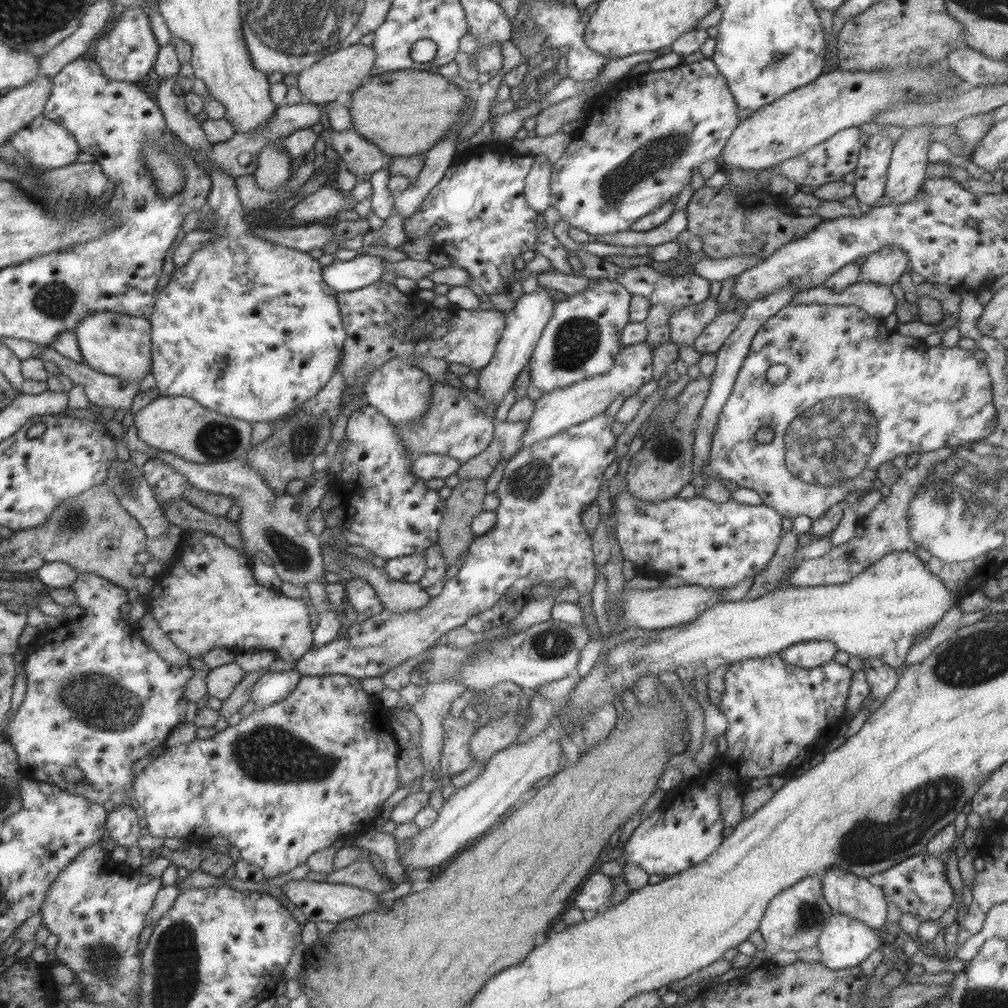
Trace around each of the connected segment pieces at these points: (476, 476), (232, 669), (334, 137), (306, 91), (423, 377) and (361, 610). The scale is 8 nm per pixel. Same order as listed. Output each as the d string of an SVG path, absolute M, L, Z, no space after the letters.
M493 436L489 446L477 456L473 456L467 462L460 463L457 468L457 476L460 480L483 480L485 481L495 464L501 458L501 442Z
M235 663L223 664L211 668L206 674L206 693L210 698L225 701L245 672Z
M323 130L318 136L323 137L325 145L335 151L339 162L358 178L368 172L387 171L391 164L391 155L384 154L375 144L363 139L359 133Z
M358 42L321 57L298 74L297 89L301 93L302 102L323 105L333 103L337 96L353 93L369 79L373 59L375 59L373 46L371 44L362 45Z
M398 359L389 360L382 368L369 374L363 384L366 403L388 418L393 425L409 426L419 420L431 404L431 381L427 373L415 366L402 364Z
M354 578L349 582L341 581L345 586L344 592L353 609L360 617L369 617L383 611L383 604L375 595L375 590L366 582L359 578Z

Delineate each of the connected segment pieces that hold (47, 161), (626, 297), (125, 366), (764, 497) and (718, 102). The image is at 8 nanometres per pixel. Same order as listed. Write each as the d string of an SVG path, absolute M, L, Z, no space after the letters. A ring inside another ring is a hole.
M42 115L13 134L9 144L34 170L51 170L75 163L80 152L71 133Z
M607 278L589 279L589 284L565 300L553 304L551 318L543 326L539 340L528 361L530 385L547 394L579 380L610 371L621 349L619 335L629 322L632 297L618 282Z
M105 310L85 316L75 326L74 335L81 357L91 369L109 376L118 376L125 384L136 384L141 382L152 368L150 332L148 320Z
M795 304L785 305L763 326L755 332L749 346L749 352L733 382L731 394L727 396L711 438L709 465L707 470L720 478L735 482L738 488L749 488L759 494L762 505L771 507L782 517L794 519L804 514L811 521L819 518L830 506L844 500L849 492L868 492L872 490L871 482L876 477L876 470L883 462L891 461L897 454L908 455L912 452L922 453L937 449L952 449L980 441L996 426L996 410L992 404L992 384L987 368L980 360L975 360L972 351L961 347L943 345L927 346L921 339L900 335L895 330L885 331L882 319L869 316L855 305ZM773 365L785 365L788 368L786 379L779 385L770 384L765 378L767 368ZM759 426L769 426L773 438L767 444L755 440Z
M704 58L700 61L685 60L673 68L659 70L658 72L647 71L633 76L629 75L626 79L620 80L615 87L604 90L598 97L590 100L587 118L582 127L583 132L579 136L572 138L571 142L567 144L566 151L561 154L561 157L552 166L553 170L551 170L549 178L549 204L555 208L560 219L567 222L569 227L577 228L589 234L589 236L605 236L605 234L627 231L630 229L631 224L634 224L639 218L646 216L659 205L671 201L671 199L676 199L683 186L689 183L693 167L698 167L703 161L715 160L738 124L737 106L728 90L725 78L719 73L719 69L715 67L715 63L710 58Z

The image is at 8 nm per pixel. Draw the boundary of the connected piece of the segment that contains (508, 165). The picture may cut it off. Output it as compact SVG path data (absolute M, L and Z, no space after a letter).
M507 141L473 146L457 153L441 180L425 194L417 212L410 215L407 221L403 221L406 238L421 238L428 233L431 226L439 226L439 230L430 236L431 251L446 254L451 259L451 265L465 269L469 275L467 287L477 297L482 294L499 294L513 282L513 260L526 250L534 250L533 244L538 234L535 228L538 213L527 204L523 194L524 178L533 162L533 156L519 155L510 148Z

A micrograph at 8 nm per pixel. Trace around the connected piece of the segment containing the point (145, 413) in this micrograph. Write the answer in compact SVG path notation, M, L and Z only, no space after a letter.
M158 396L133 415L136 434L147 446L169 452L192 463L227 462L251 446L251 423L219 414L186 396Z

